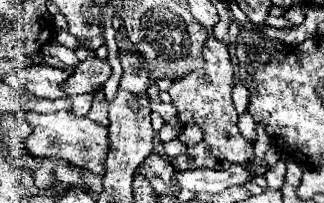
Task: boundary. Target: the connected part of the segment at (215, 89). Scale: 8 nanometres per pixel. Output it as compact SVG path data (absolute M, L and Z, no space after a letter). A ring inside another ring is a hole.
M210 34L202 54L206 64L200 70L186 74L182 80L174 80L174 84L168 88L168 94L172 96L172 104L176 108L176 120L182 126L196 124L198 128L202 128L202 140L208 146L218 148L226 156L226 160L230 162L254 160L254 144L246 140L238 130L238 112L232 104L234 64L230 62L228 48Z

